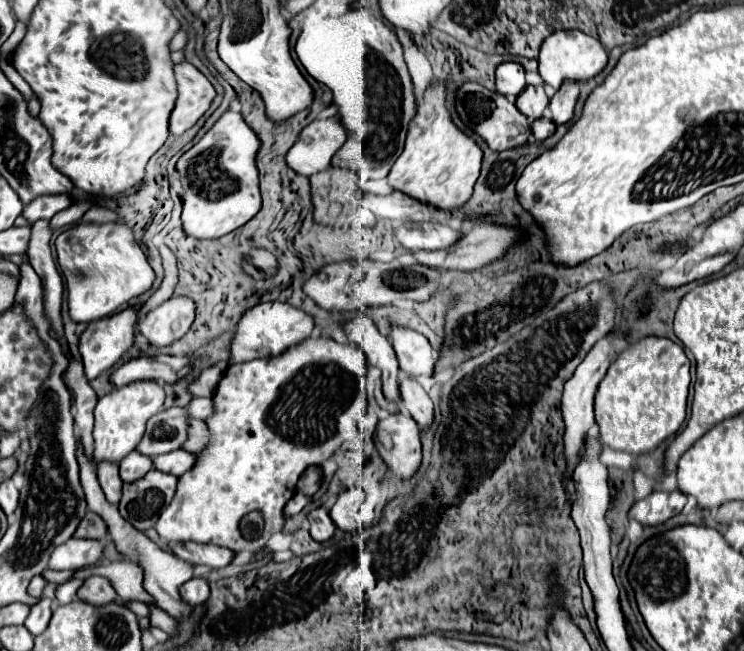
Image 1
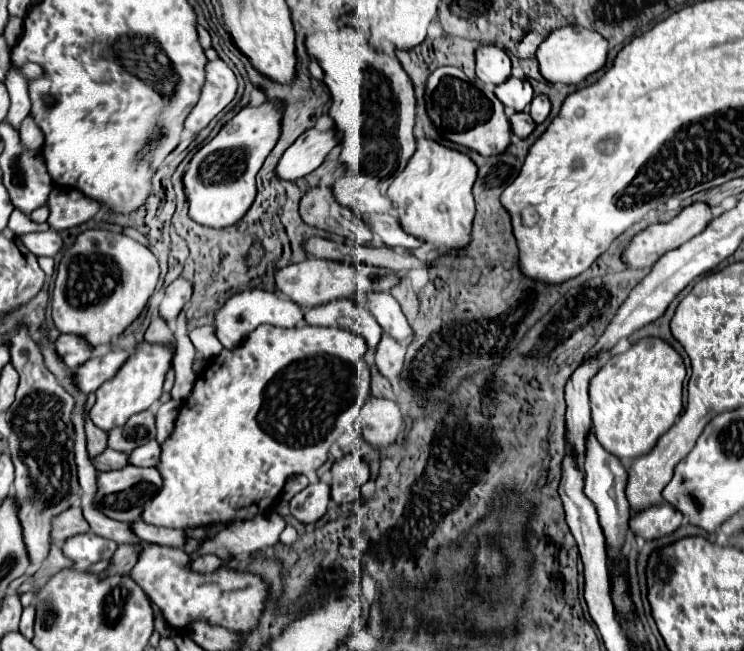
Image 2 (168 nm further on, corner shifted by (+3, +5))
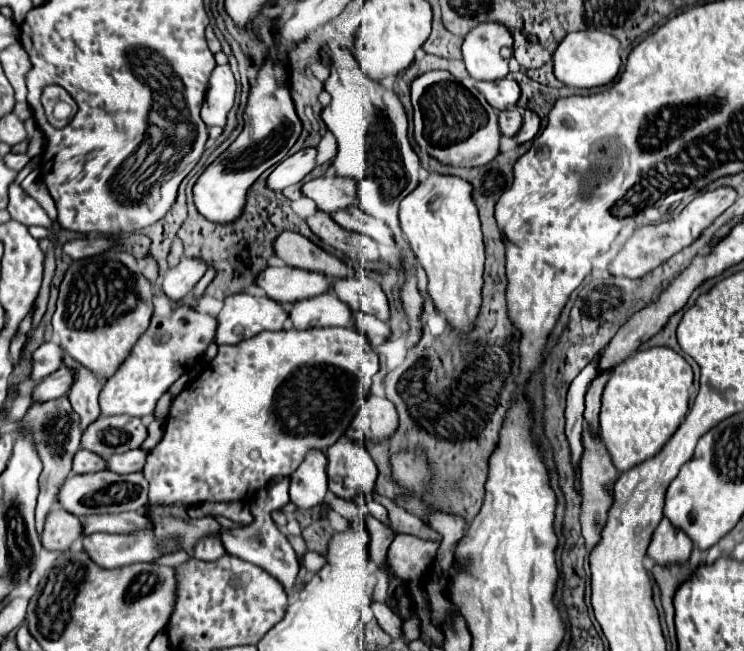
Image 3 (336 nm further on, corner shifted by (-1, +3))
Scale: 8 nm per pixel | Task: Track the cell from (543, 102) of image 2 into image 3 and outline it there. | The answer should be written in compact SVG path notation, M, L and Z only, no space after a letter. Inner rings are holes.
M526 110L522 116L524 116L524 124L522 124L522 130L520 130L518 136L516 136L516 140L518 140L520 144L532 140L532 138L538 134L538 130L540 130L540 116L538 116L536 112Z

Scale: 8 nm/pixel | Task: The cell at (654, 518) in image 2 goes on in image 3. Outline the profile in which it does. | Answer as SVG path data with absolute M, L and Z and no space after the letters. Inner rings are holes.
M662 518L658 528L652 534L652 542L648 546L648 556L656 564L676 564L686 562L692 552L694 542L680 530L670 524L668 518Z

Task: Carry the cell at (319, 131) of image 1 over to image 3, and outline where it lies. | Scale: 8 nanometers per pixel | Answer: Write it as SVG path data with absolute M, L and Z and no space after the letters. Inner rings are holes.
M302 148L296 154L280 162L268 176L268 188L284 190L296 182L302 182L316 168L316 148Z

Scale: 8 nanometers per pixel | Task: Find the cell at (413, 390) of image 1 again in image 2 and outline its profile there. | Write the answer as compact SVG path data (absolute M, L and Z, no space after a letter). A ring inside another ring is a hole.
M382 334L382 342L378 342L376 354L374 354L376 366L402 366L404 352L406 348L402 344L398 344L388 334Z

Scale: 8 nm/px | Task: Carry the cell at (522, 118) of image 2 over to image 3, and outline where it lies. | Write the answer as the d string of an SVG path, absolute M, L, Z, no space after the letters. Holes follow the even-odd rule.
M510 108L506 112L500 112L498 114L498 122L500 122L500 130L502 130L502 136L516 136L522 128L522 114L516 110L516 108Z

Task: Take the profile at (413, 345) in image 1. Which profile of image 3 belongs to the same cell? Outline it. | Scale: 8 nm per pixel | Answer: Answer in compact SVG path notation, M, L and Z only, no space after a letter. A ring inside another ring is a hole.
M340 278L332 282L332 292L352 310L372 314L382 322L390 322L388 298L374 278Z

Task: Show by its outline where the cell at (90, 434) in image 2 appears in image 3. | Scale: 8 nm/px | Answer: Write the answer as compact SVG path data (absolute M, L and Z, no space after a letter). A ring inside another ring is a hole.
M66 356L64 360L66 366L74 366L76 372L76 382L68 392L68 398L72 402L72 408L78 412L80 416L80 424L82 428L86 428L92 420L96 420L100 416L100 408L98 408L98 394L100 394L100 380L96 380L92 376L92 372L88 368L82 368L78 362L74 362L70 356Z

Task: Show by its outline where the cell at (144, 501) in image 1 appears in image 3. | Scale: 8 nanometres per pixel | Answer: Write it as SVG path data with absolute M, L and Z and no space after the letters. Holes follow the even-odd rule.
M102 470L102 472L82 474L82 476L70 476L62 486L62 492L58 494L58 498L62 508L66 508L78 518L84 518L88 514L120 514L120 512L130 512L146 506L148 482L142 472L116 474L112 470Z

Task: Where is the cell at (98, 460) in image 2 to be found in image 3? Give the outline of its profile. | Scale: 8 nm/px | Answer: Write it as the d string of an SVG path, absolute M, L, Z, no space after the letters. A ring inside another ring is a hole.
M80 448L74 456L74 464L72 464L72 474L88 474L88 472L100 472L100 470L106 470L108 464L102 456L86 450L86 448Z

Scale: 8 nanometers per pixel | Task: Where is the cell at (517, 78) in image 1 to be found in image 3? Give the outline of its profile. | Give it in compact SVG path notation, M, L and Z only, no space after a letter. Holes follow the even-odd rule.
M490 22L472 28L462 44L466 68L474 80L498 80L508 76L512 36L506 26Z

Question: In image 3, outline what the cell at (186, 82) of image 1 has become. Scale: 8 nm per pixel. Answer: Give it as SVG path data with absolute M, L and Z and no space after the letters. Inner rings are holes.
M216 66L210 78L206 100L202 106L202 120L206 126L226 126L226 116L234 106L236 80L230 66Z

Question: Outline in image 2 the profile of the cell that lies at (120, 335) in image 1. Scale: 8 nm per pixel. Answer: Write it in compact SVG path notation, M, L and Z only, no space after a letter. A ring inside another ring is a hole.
M72 334L58 336L58 340L54 342L54 350L58 356L62 356L62 360L70 370L74 370L76 366L80 366L92 356L92 348L86 346L86 340L76 338Z

